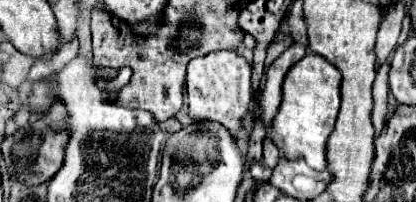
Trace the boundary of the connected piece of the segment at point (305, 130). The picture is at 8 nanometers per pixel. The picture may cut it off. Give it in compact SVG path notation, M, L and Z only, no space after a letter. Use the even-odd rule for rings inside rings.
M313 52L291 66L283 80L281 106L267 134L267 138L279 148L283 156L287 156L289 160L303 158L315 170L327 168L325 144L339 112L339 82L341 72Z

